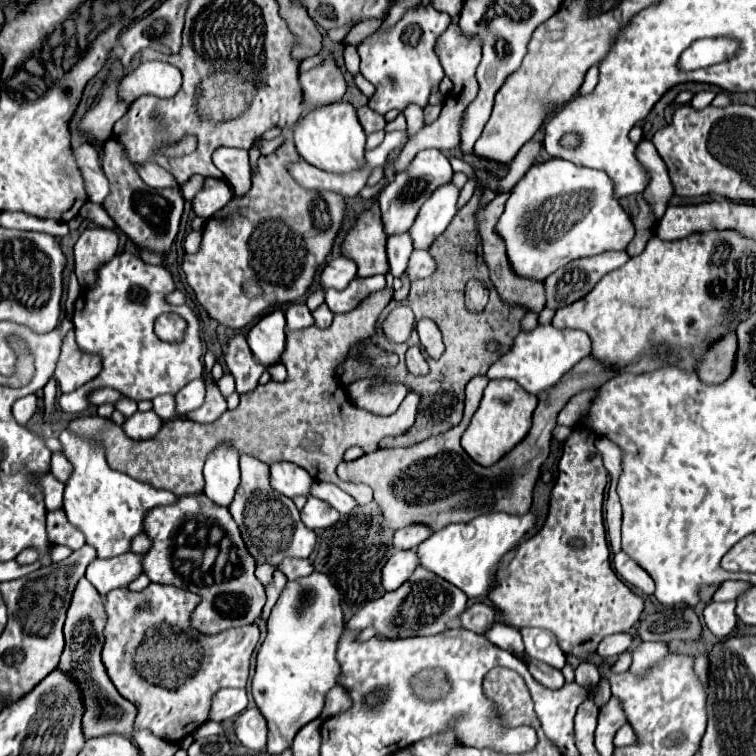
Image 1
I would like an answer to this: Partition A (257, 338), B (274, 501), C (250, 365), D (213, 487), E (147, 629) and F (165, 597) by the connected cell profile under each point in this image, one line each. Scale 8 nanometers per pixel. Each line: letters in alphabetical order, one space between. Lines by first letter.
A
B
C
D
E F

